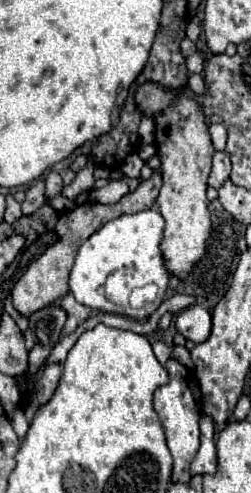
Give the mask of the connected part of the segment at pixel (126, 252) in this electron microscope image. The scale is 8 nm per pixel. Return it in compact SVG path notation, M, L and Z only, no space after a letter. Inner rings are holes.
M147 209L133 215L121 215L109 223L105 223L99 231L95 231L79 249L75 257L75 265L69 277L69 289L81 305L91 309L101 309L105 313L123 315L131 319L147 319L163 301L165 289L169 285L169 273L163 265L161 255L161 237L163 237L163 217L159 211ZM143 285L157 285L157 297L151 303L135 309L129 303L129 295L133 289Z

